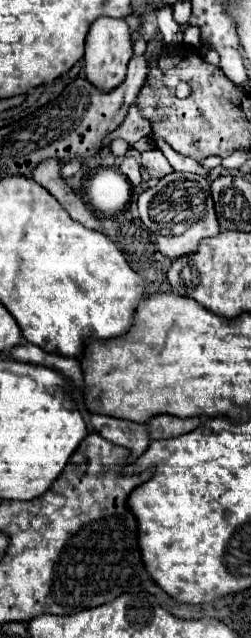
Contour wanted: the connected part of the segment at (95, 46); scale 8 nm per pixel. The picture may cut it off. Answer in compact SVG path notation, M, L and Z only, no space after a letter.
M100 17L92 23L86 37L86 55L84 55L84 71L86 79L102 93L110 93L126 79L126 65L132 57L132 41L130 31L124 19Z

